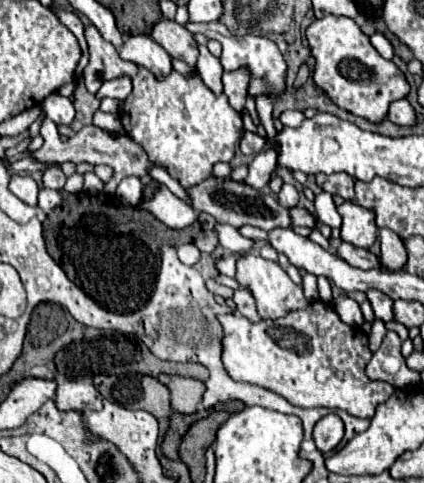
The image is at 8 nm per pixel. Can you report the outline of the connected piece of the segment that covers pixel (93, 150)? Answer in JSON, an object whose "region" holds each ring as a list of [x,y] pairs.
{"region":[[[44,119],[42,123],[44,123],[44,145],[42,145],[40,149],[36,149],[36,151],[30,153],[32,159],[36,159],[36,161],[40,161],[40,163],[64,163],[64,161],[82,163],[82,161],[88,161],[88,163],[92,163],[92,165],[100,165],[100,163],[110,165],[110,167],[114,169],[114,175],[112,175],[112,179],[110,179],[108,183],[104,184],[103,190],[110,195],[115,194],[115,188],[117,188],[118,183],[120,183],[124,177],[130,177],[130,175],[134,175],[134,177],[144,177],[144,175],[148,175],[150,169],[154,167],[154,163],[148,159],[146,151],[144,151],[138,143],[134,143],[128,135],[118,135],[118,137],[114,137],[114,135],[110,135],[110,133],[106,133],[106,131],[102,131],[102,129],[98,129],[96,125],[86,125],[86,127],[82,127],[72,139],[62,141],[60,135],[58,135],[56,125],[54,125],[50,119]]]}

